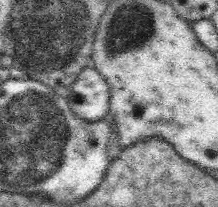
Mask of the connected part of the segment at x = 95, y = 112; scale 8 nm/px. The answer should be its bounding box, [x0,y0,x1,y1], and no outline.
[67,66,110,121]

